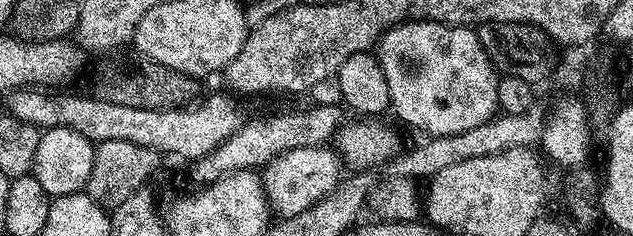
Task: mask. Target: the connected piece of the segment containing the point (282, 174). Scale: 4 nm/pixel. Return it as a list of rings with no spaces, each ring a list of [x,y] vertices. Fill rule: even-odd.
[[[326,146],[312,148],[294,148],[279,158],[275,158],[265,167],[261,175],[262,184],[266,188],[266,198],[275,215],[282,218],[300,216],[308,208],[337,189],[338,183],[344,177],[344,163],[333,149]],[[331,150],[331,151],[330,151]],[[343,170],[343,171],[342,171]]]

